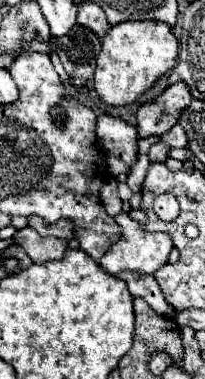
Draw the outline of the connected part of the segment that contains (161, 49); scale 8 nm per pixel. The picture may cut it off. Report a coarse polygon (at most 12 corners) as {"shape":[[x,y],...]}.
{"shape":[[122,22],[102,38],[94,88],[134,104],[174,68],[162,22]]}

